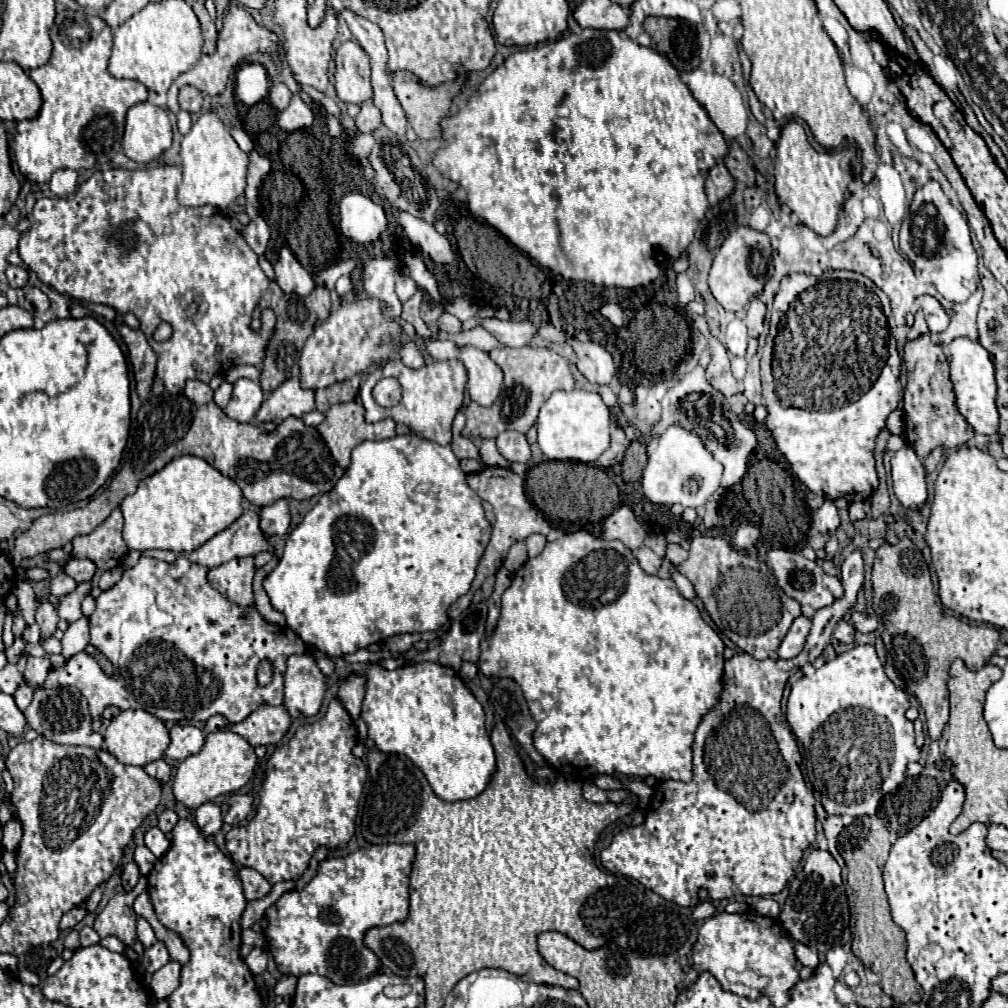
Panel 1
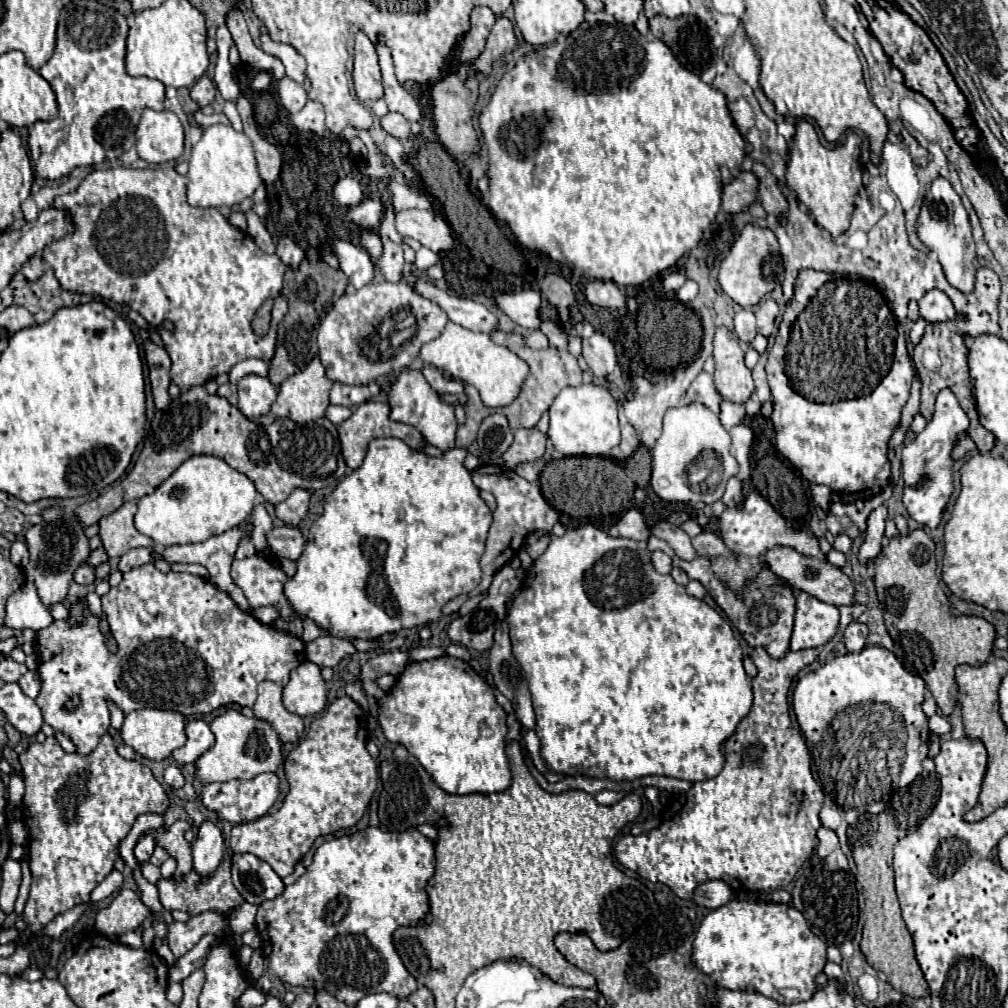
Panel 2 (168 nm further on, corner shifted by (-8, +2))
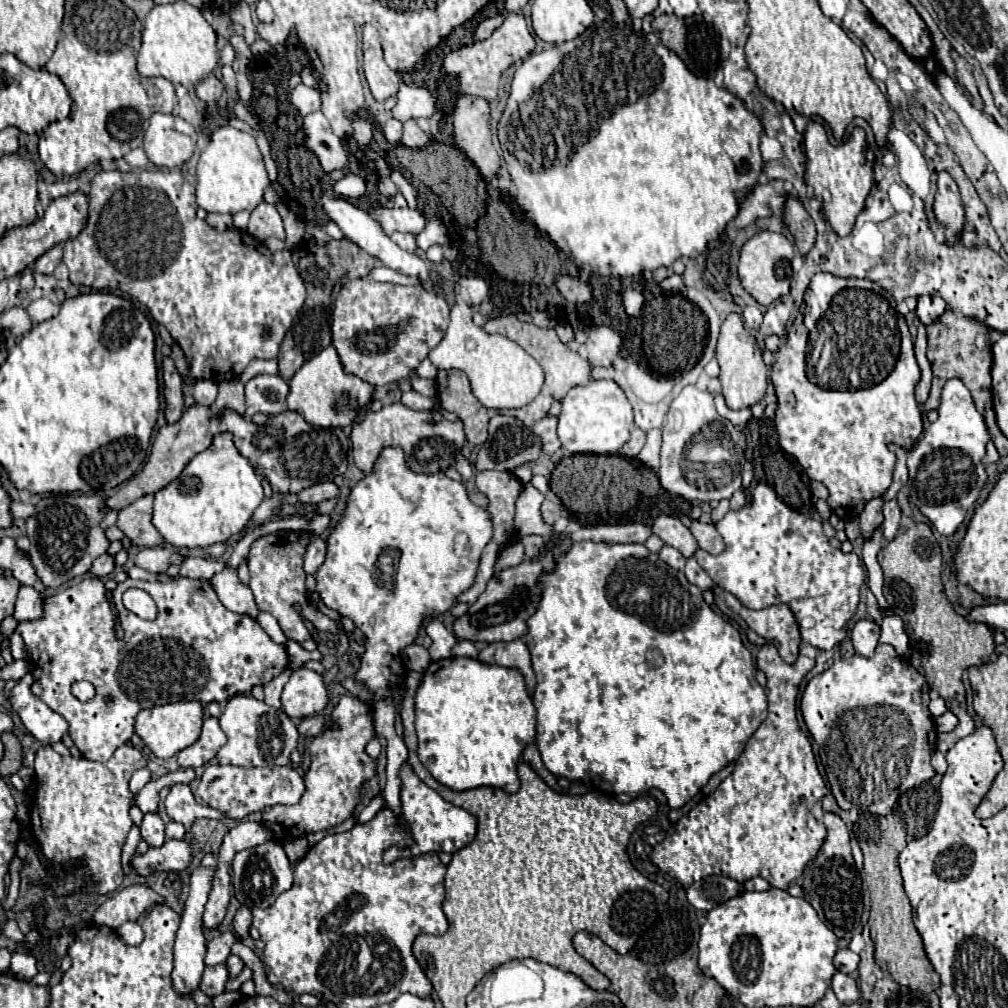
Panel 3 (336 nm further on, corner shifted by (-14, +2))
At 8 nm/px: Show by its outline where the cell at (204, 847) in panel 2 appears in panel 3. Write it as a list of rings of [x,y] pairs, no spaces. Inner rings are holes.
[[[208,853],[200,867],[194,869],[192,877],[190,877],[190,893],[186,897],[186,907],[182,913],[182,923],[180,929],[176,933],[176,943],[174,943],[174,971],[172,971],[172,985],[174,991],[182,997],[190,997],[194,993],[194,989],[198,989],[200,985],[200,977],[204,973],[204,955],[206,955],[206,939],[202,933],[202,913],[204,913],[204,905],[210,893],[210,881],[214,877],[214,869],[216,869],[216,857],[212,853]]]

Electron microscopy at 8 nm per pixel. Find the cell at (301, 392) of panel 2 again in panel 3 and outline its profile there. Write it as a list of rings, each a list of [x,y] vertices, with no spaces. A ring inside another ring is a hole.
[[[330,345],[310,361],[306,361],[290,379],[290,395],[288,395],[288,409],[300,413],[310,425],[314,427],[350,427],[356,423],[360,401],[358,391],[364,385],[362,379],[356,375],[344,373],[340,357],[336,349]]]

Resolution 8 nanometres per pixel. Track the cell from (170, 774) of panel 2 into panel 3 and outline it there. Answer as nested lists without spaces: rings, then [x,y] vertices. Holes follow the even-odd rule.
[[[174,785],[164,801],[166,813],[172,821],[182,823],[185,828],[190,827],[190,823],[198,817],[210,817],[210,819],[224,819],[226,815],[218,809],[210,809],[206,805],[198,805],[194,801],[194,795],[188,785]]]

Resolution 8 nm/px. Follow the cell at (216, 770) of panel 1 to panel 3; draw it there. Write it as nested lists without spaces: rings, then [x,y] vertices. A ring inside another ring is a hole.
[[[234,695],[220,717],[220,727],[228,737],[228,743],[218,751],[216,759],[222,765],[238,767],[266,767],[266,765],[288,765],[290,753],[298,747],[298,727],[282,709],[274,709],[252,695]]]

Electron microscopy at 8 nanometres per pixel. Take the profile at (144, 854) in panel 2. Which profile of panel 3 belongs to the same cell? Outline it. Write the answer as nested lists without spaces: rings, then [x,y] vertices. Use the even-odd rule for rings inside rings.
[[[144,813],[142,825],[140,825],[142,837],[148,845],[162,845],[164,843],[164,821],[158,813]]]

